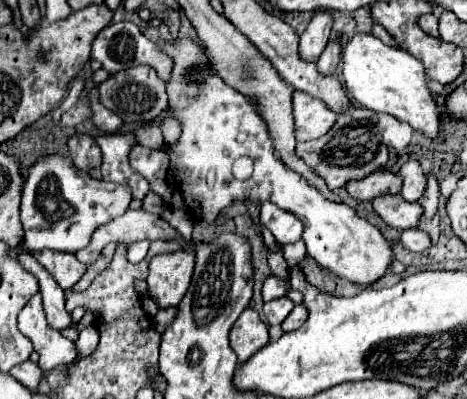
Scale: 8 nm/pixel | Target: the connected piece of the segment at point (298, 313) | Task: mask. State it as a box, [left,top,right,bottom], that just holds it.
[282,304,308,332]

